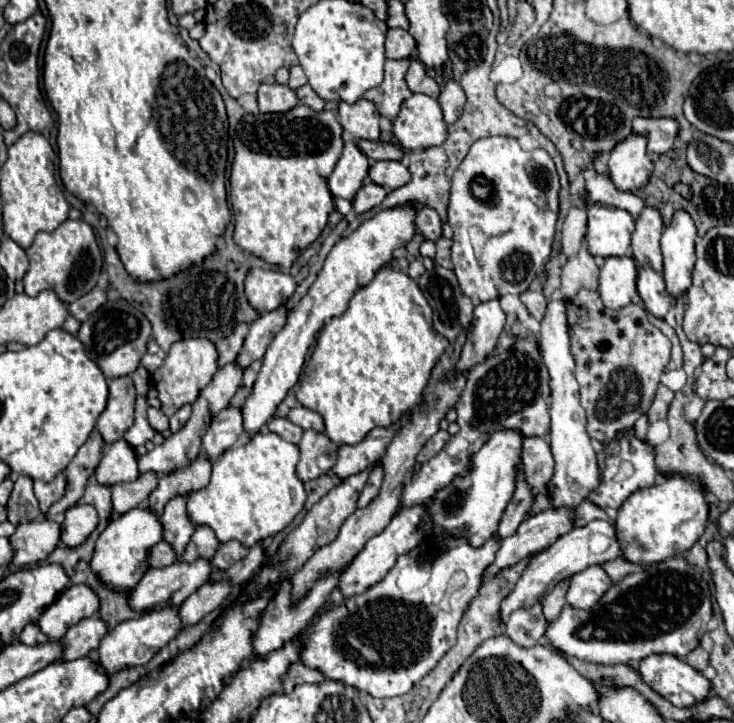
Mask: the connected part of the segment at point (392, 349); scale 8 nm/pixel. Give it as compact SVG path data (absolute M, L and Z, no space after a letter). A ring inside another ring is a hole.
M386 266L386 268L380 268L380 270L376 272L376 276L372 278L370 284L366 284L366 286L362 286L362 288L358 288L358 290L354 292L354 296L350 298L348 308L346 308L344 314L334 316L334 318L320 330L320 336L318 336L318 340L316 340L316 348L314 348L314 352L312 352L312 356L310 356L306 368L304 368L304 374L302 374L302 378L300 378L300 388L296 388L296 398L298 398L298 402L300 402L302 406L318 412L318 414L324 418L326 434L328 434L328 438L330 438L332 442L336 442L336 444L358 444L372 428L392 424L394 420L402 418L408 410L414 408L414 404L418 404L418 402L422 400L420 396L422 396L422 392L424 392L424 388L426 388L426 384L428 384L428 380L430 380L432 368L436 366L438 358L444 354L446 348L448 348L448 340L434 330L434 326L432 326L432 308L430 308L428 300L424 298L422 290L418 288L418 284L416 284L408 274L404 274L402 270L392 270L392 268Z

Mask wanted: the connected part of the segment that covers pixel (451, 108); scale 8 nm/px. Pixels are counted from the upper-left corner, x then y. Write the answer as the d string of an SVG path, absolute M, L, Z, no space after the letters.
M448 80L446 86L444 86L444 90L440 92L438 102L442 106L446 124L452 124L460 116L464 104L466 104L466 94L464 94L462 86L456 80Z

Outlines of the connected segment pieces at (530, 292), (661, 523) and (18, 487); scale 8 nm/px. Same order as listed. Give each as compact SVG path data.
M528 288L526 292L520 294L520 300L524 302L524 306L528 308L528 312L536 318L542 320L544 312L546 312L546 298L538 288Z
M670 476L660 486L650 486L634 492L618 510L616 536L622 558L634 564L664 562L686 552L702 536L708 522L708 504L704 490L684 476Z
M16 476L14 490L12 490L12 496L10 496L6 508L8 508L8 520L12 524L22 524L22 522L32 522L32 520L42 518L38 500L32 490L30 476Z

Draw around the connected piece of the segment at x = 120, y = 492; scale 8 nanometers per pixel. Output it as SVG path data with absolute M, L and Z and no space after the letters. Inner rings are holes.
M144 472L134 482L120 482L112 486L112 508L114 516L120 516L136 506L142 506L150 492L158 486L158 474L156 472Z

